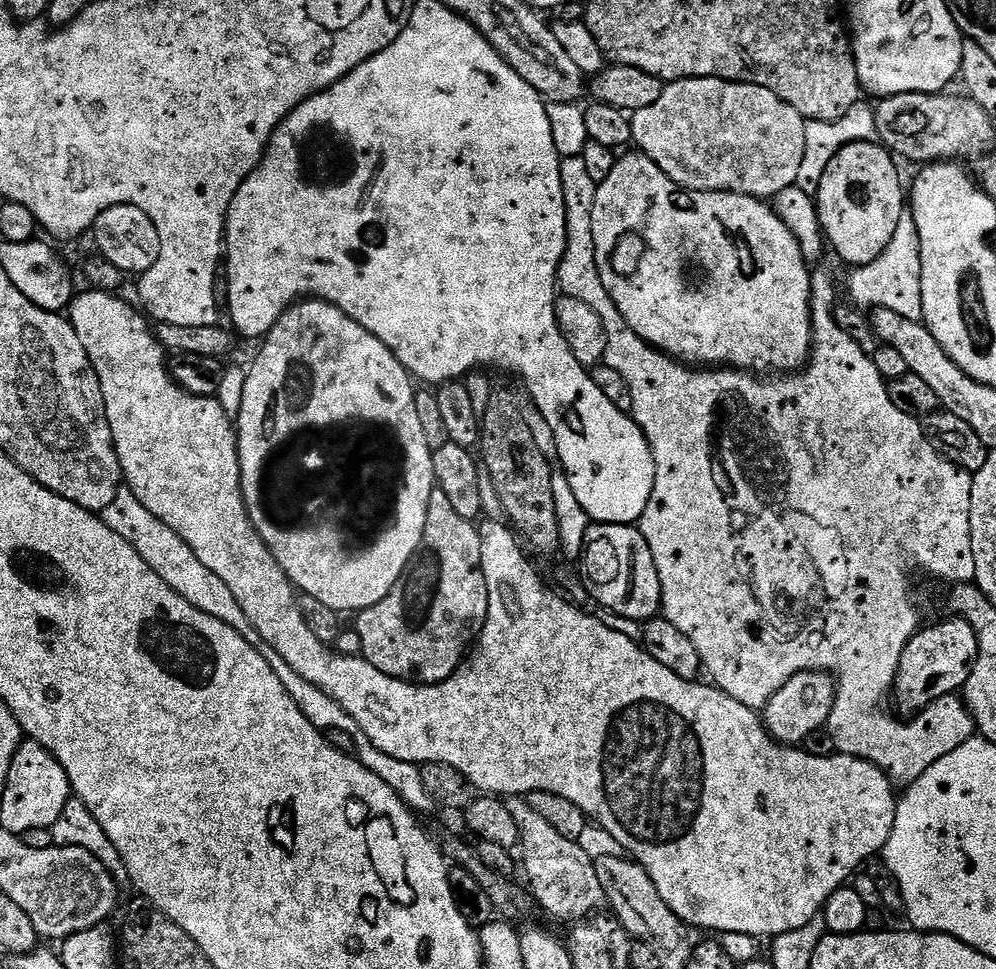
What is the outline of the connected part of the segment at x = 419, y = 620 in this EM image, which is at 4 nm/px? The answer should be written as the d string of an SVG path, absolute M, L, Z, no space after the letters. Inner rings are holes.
M433 487L430 506L426 510L422 542L412 563L390 594L382 598L382 602L355 613L354 628L362 638L360 655L370 662L370 666L382 670L382 674L390 674L390 678L398 678L408 684L441 684L452 677L479 640L490 610L490 594L480 569L481 562L482 538L479 527L473 521L461 518L446 499L446 494L442 494L440 488Z

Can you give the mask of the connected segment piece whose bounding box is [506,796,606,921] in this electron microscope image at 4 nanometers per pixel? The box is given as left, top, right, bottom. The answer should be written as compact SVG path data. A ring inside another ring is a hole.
M509 796L506 803L514 823L518 826L518 856L522 861L522 872L524 870L528 875L528 884L532 887L537 902L550 915L557 916L560 920L575 921L577 918L599 913L605 907L606 901L602 882L598 882L596 862L590 858L590 854L586 854L586 850L582 850L577 841L562 838L562 834L558 834L558 830L554 830L550 822L530 810L525 797Z

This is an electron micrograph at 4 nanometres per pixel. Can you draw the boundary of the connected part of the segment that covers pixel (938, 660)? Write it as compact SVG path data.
M963 618L951 619L921 627L906 646L894 685L894 697L904 711L901 713L915 714L944 696L957 695L970 678L978 658L978 634Z

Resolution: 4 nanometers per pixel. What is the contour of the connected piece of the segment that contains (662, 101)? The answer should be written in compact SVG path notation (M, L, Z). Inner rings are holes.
M698 78L697 80L674 80L665 83L658 102L646 106L646 110L631 113L630 119L632 121L632 144L635 147L640 147L637 149L643 155L649 156L654 162L654 166L658 166L658 170L662 170L662 174L666 174L666 178L670 178L678 187L686 188L690 192L733 192L743 196L774 198L782 190L795 185L798 178L798 169L802 166L802 154L806 154L806 130L808 125L804 117L798 114L798 110L794 110L794 106L782 102L782 98L778 98L778 94L774 94L762 86L739 84L733 80Z

